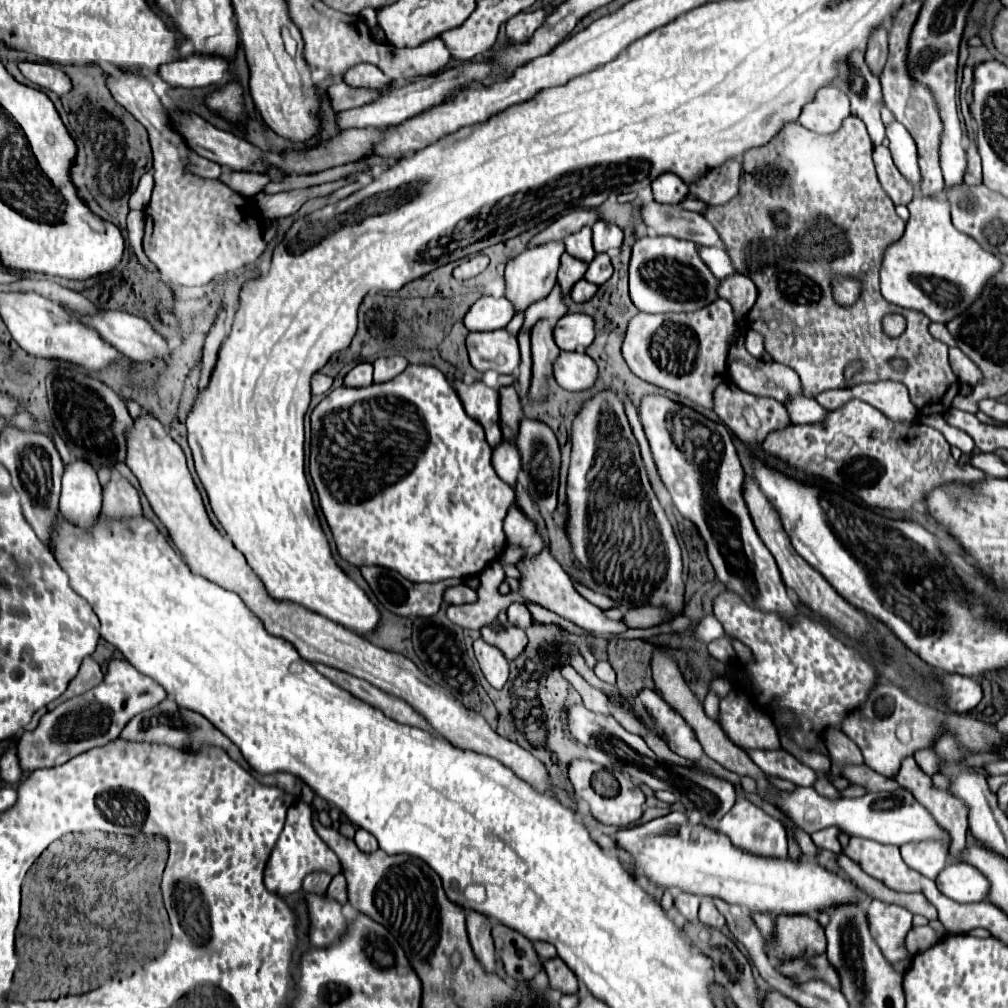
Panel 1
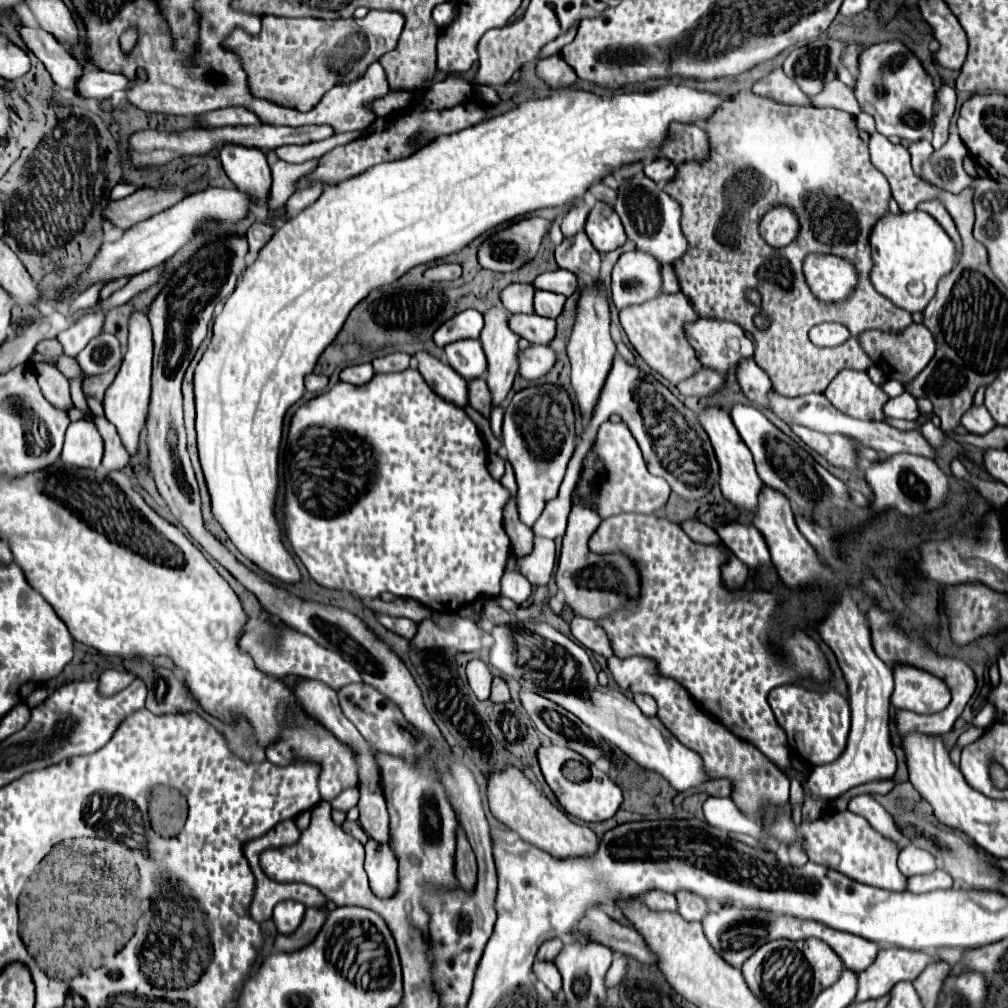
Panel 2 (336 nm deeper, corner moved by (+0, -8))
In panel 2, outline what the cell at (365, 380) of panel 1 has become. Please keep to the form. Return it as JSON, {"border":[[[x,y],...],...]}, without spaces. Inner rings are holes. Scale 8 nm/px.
{"border":[[[368,362],[358,364],[358,366],[348,366],[340,372],[340,380],[348,382],[348,384],[354,384],[354,386],[366,384],[372,376],[374,376],[374,370],[372,370],[372,364],[368,364]]]}

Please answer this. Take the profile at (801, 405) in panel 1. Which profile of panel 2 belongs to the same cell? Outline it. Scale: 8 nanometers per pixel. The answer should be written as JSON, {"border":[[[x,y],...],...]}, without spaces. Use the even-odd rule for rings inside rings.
{"border":[[[750,358],[738,364],[736,380],[742,388],[742,392],[760,408],[768,408],[768,392],[772,390],[772,382],[768,374]]]}

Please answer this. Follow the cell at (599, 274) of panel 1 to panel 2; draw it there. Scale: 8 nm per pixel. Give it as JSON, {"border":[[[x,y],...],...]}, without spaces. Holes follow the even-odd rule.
{"border":[[[554,270],[554,272],[544,272],[540,274],[534,284],[532,284],[536,290],[552,290],[552,292],[558,292],[558,294],[564,294],[564,296],[570,296],[578,290],[578,282],[576,282],[576,276],[568,270]]]}

